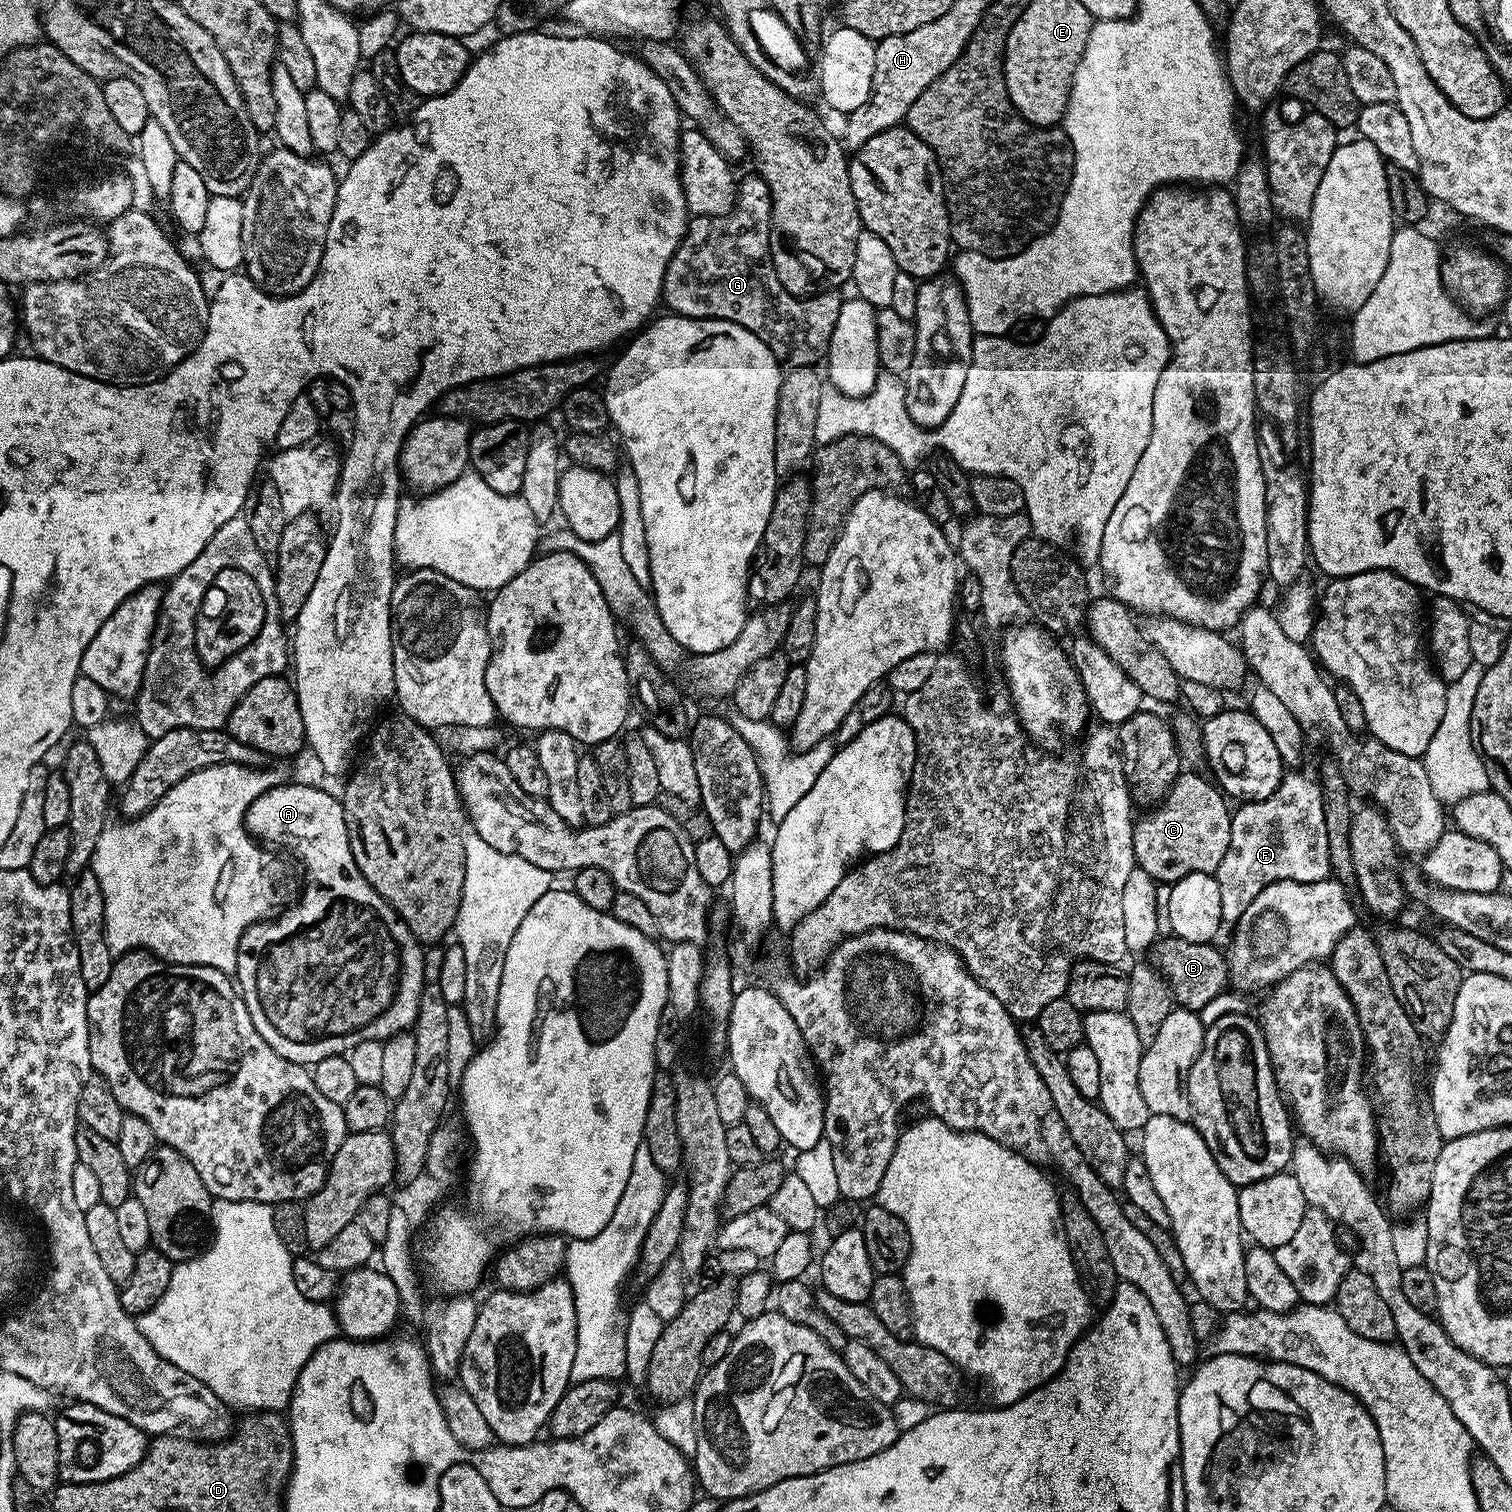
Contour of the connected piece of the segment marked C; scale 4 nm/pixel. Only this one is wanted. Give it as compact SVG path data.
M1188 770L1181 771L1163 800L1149 811L1153 812L1135 821L1132 841L1136 866L1146 870L1153 882L1171 886L1190 874L1214 874L1222 858L1226 858L1232 812L1224 793L1207 775L1204 776Z

